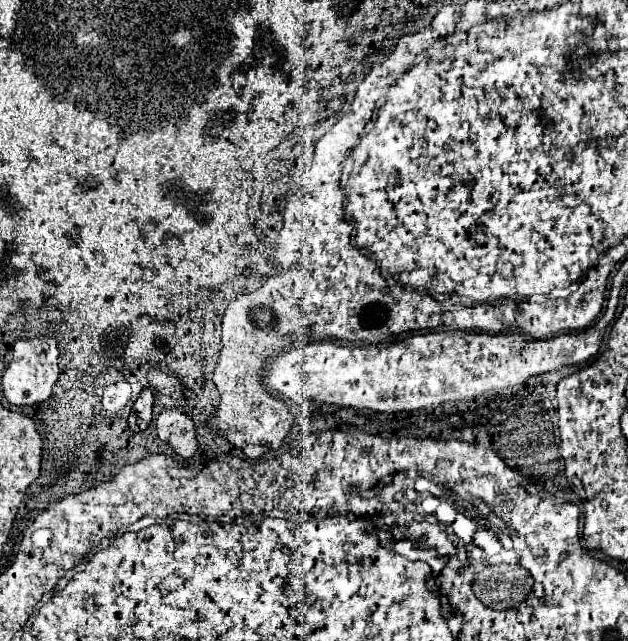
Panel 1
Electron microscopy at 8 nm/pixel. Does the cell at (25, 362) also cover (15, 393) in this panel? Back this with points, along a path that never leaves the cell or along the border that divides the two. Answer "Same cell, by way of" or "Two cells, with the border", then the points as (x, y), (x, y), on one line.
Same cell, by way of (24, 379)

